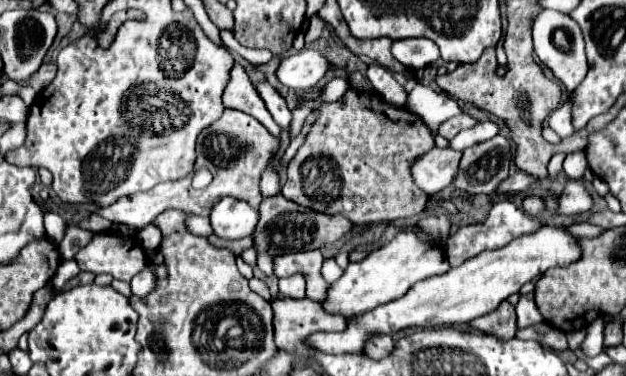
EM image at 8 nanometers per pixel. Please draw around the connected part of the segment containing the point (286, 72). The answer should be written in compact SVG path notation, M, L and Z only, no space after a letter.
M305 48L299 54L283 58L275 76L281 84L293 90L309 90L317 86L317 82L325 76L327 70L329 70L329 62L325 54Z

